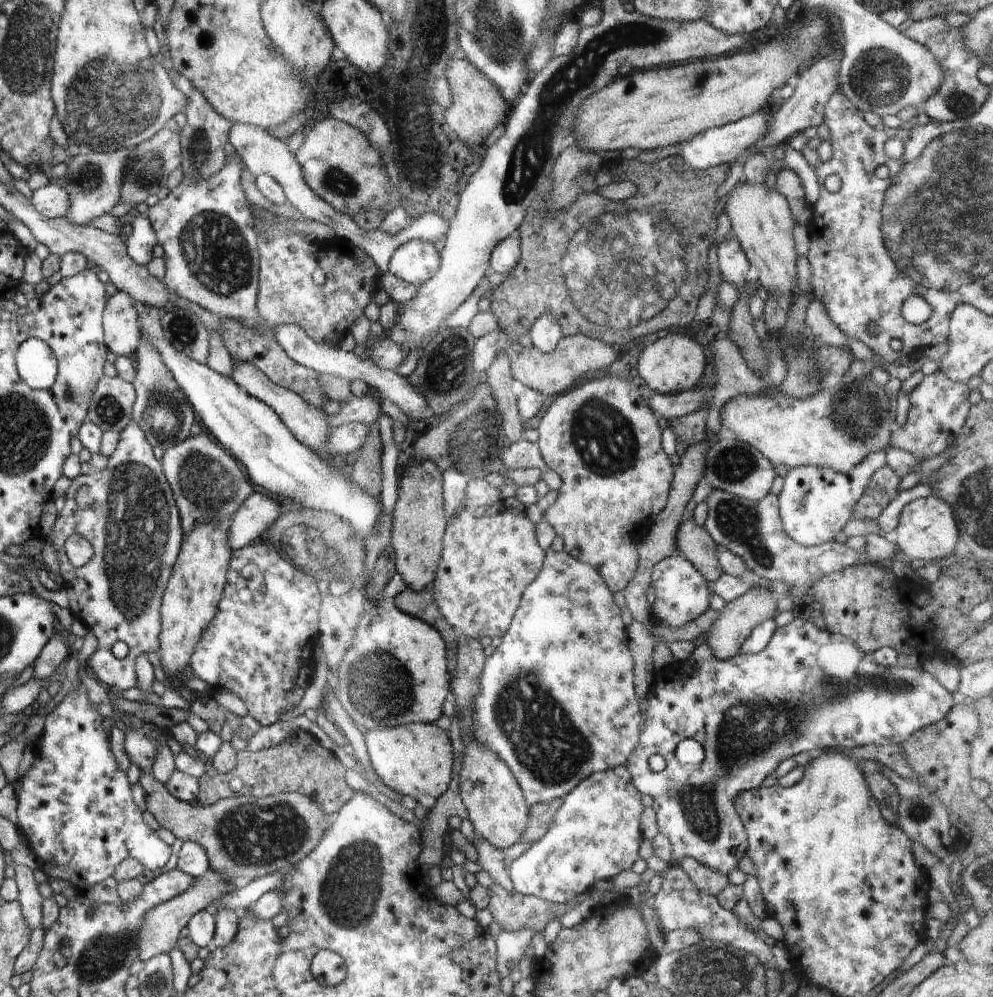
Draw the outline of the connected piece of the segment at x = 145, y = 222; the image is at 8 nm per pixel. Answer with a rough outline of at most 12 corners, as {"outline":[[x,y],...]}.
{"outline":[[140,214],[123,237],[127,253],[140,266],[152,260],[157,236]]}

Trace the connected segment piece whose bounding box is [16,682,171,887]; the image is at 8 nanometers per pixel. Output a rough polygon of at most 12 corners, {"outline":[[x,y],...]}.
{"outline":[[81,684],[46,714],[17,828],[94,886],[171,846]]}

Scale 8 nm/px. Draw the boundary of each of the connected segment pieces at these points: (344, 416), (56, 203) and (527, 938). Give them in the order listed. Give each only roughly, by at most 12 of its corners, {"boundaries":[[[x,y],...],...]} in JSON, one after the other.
{"boundaries":[[[372,396],[342,402],[329,416],[332,430],[346,423],[374,426],[381,413]],[[50,182],[33,190],[42,216],[66,216],[71,202],[64,187]],[[525,926],[495,938],[497,969],[510,976],[538,932]]]}

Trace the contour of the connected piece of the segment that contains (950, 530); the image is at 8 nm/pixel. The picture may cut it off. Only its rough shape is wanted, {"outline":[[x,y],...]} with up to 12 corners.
{"outline":[[934,494],[905,504],[896,546],[914,564],[951,559],[961,539]]}

